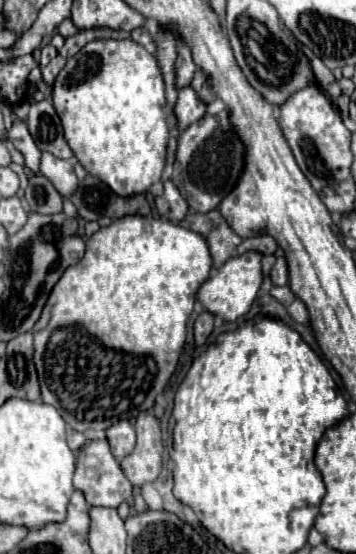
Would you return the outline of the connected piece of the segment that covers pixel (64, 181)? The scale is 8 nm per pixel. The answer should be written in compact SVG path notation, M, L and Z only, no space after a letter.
M42 152L40 172L54 184L54 188L62 196L72 196L74 194L74 190L78 186L78 178L74 174L74 166L72 166L70 160L56 158L50 152Z

